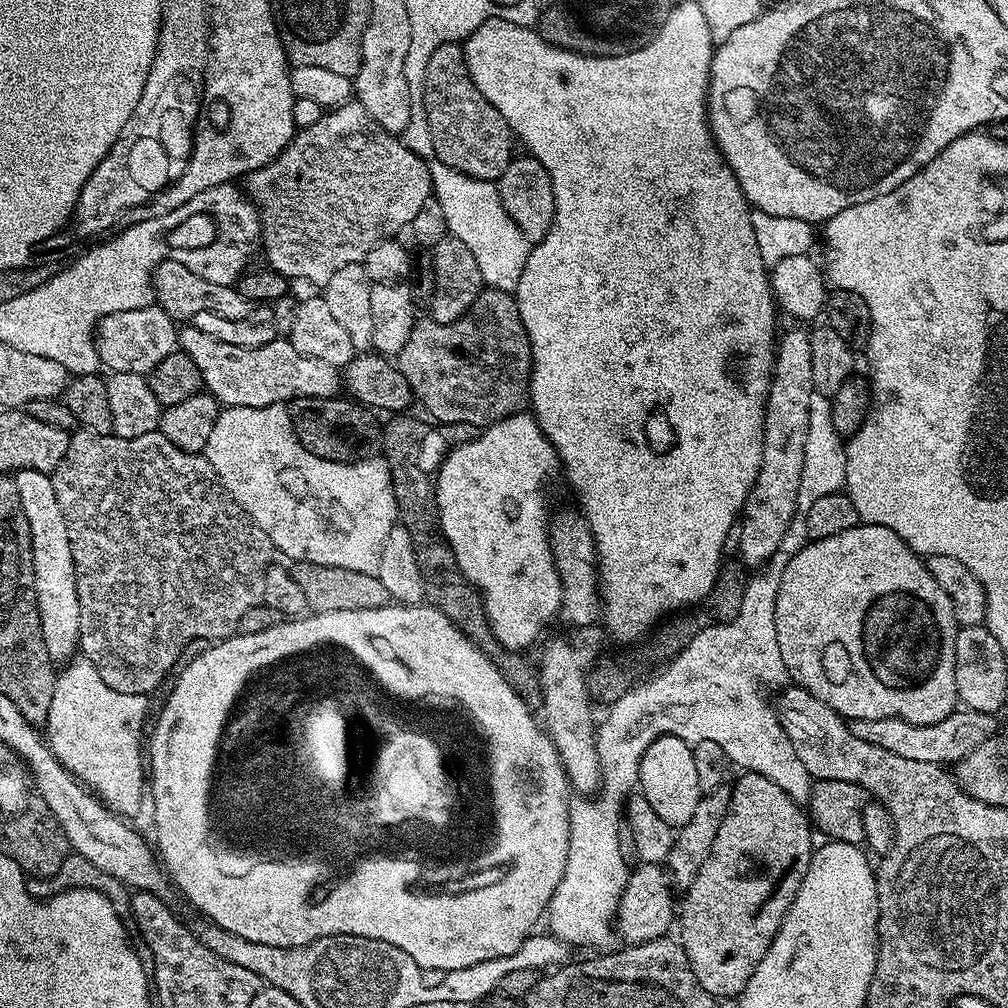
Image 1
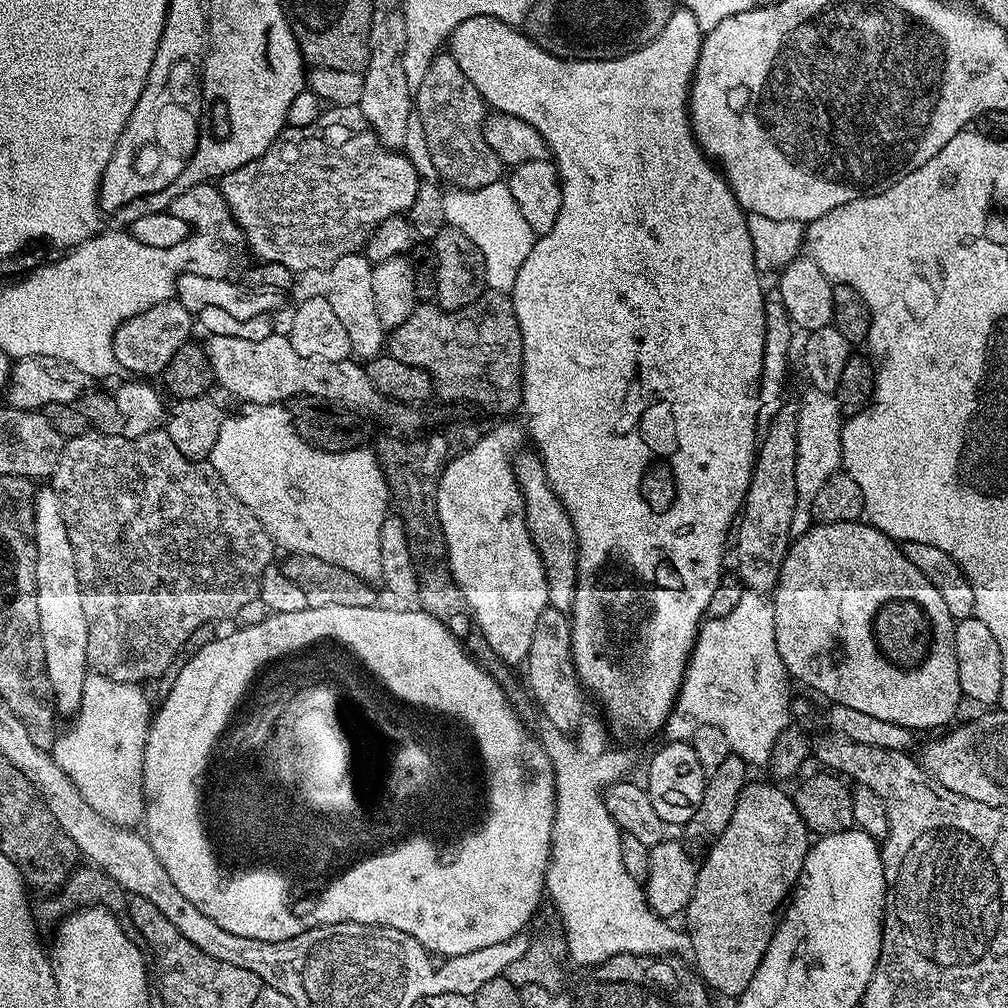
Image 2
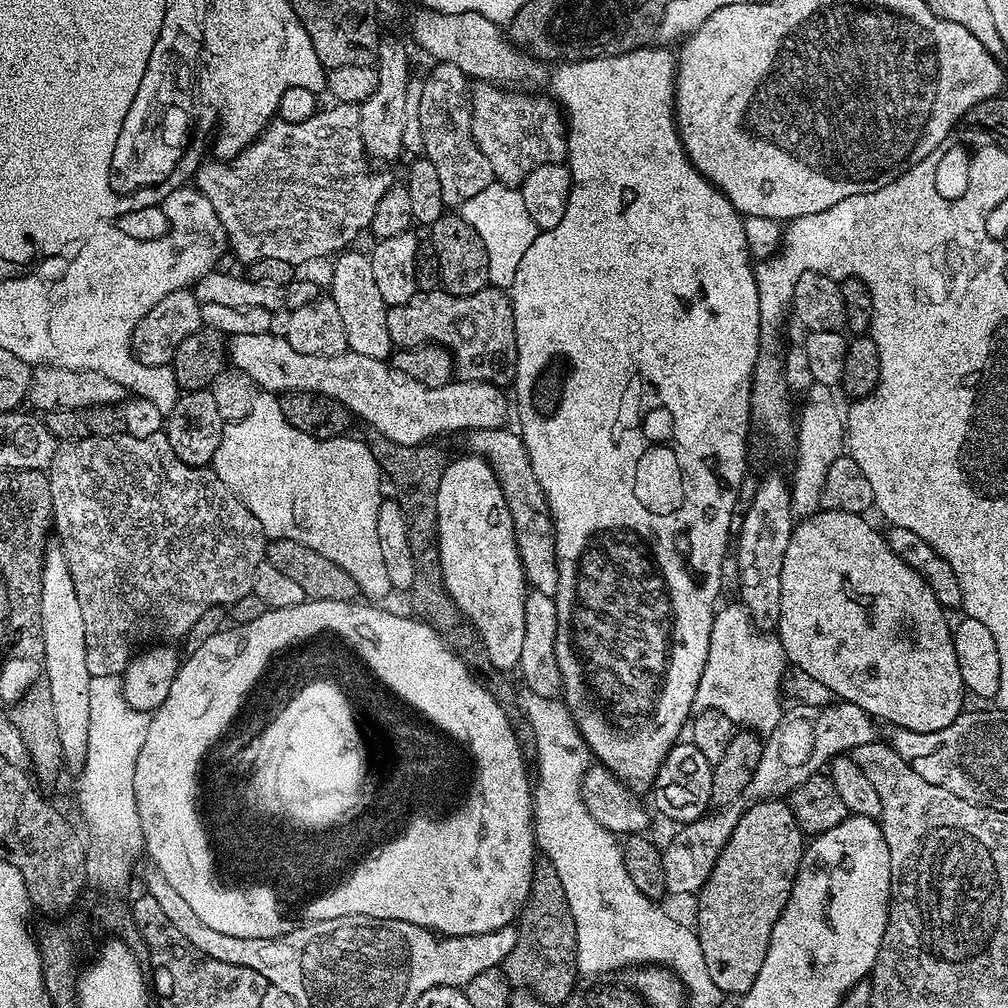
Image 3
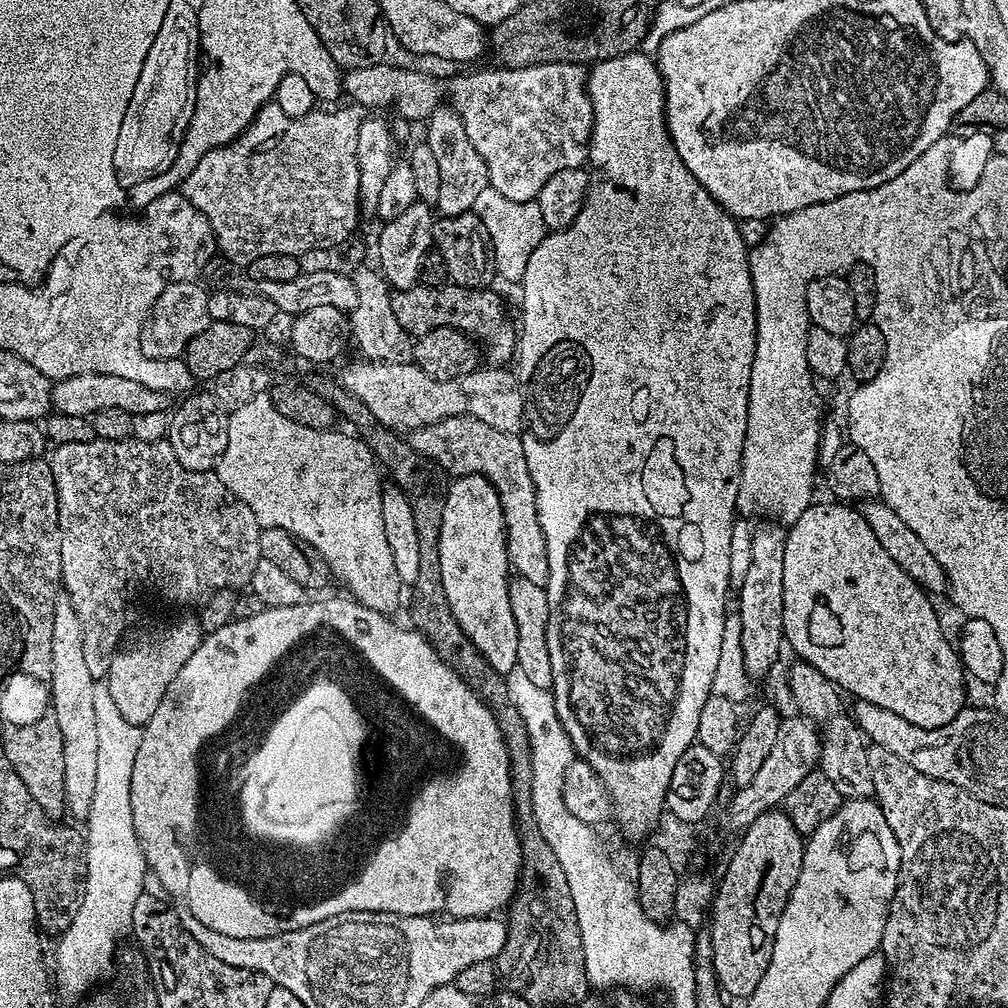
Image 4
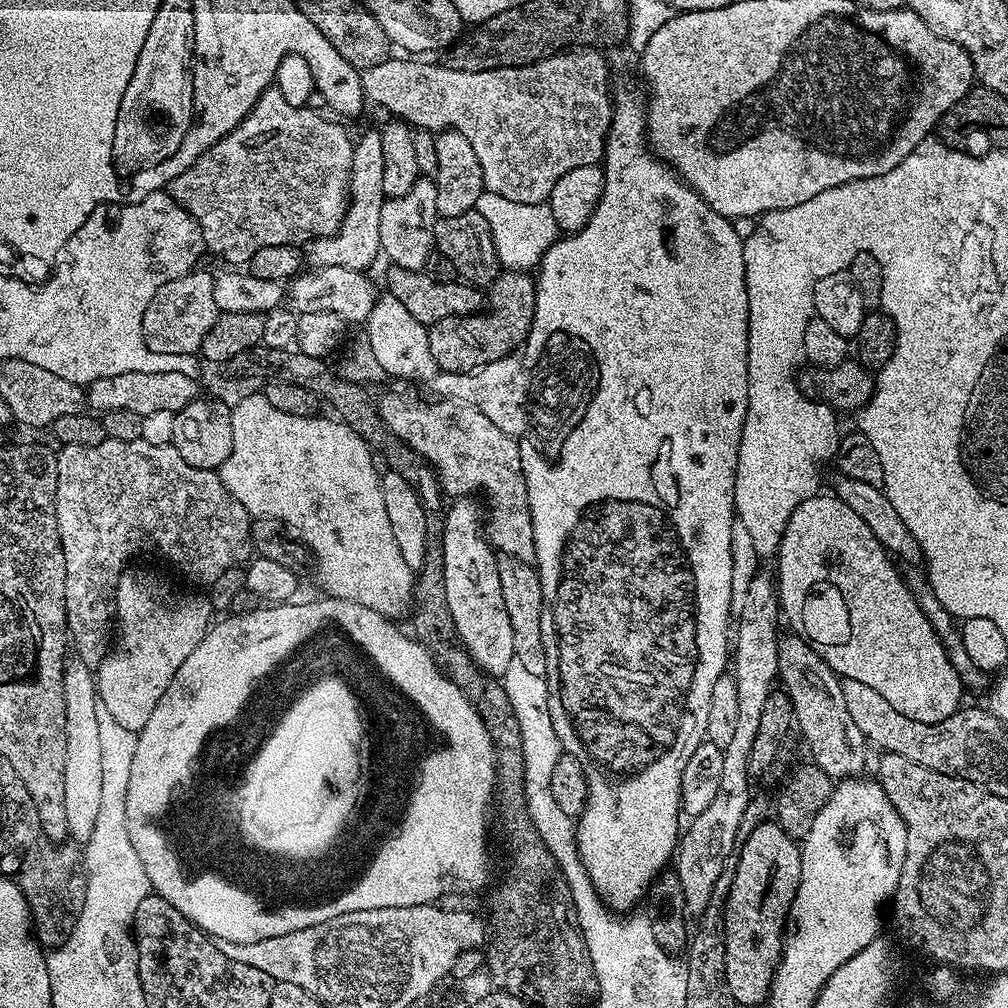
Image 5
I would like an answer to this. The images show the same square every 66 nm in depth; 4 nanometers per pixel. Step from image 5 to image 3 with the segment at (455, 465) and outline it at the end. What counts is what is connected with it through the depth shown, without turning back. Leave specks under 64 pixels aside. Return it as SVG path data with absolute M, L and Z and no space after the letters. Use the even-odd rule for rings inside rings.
M477 428L467 433L468 440L472 443L471 451L492 467L498 482L502 486L502 494L506 494L506 506L510 506L510 518L514 518L514 534L518 542L518 554L524 567L524 578L529 589L541 592L547 596L555 597L558 590L558 562L556 561L556 531L552 525L552 515L546 502L546 494L534 474L534 466L530 466L530 454L526 450L524 440L519 431L503 428Z

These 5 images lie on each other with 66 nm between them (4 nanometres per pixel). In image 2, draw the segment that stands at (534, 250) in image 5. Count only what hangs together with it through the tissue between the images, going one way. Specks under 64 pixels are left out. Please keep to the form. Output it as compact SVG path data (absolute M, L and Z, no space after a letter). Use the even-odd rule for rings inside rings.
M507 183L474 190L449 187L444 192L444 200L447 223L462 230L482 254L487 287L494 292L511 293L514 278L518 278L518 270L522 270L522 262L526 262L538 237L530 230L530 222L522 218L522 210L518 210L518 202L514 202L514 194L510 194Z

